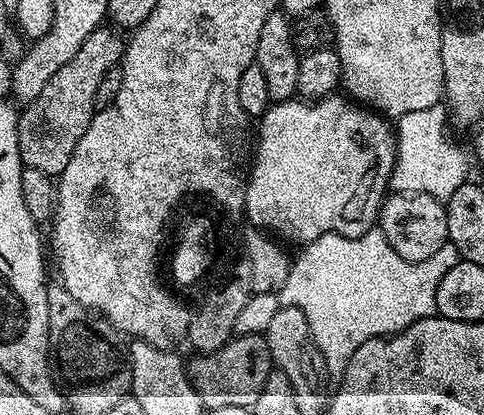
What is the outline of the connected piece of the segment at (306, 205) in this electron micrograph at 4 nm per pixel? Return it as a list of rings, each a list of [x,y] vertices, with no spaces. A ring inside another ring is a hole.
[[[332,95],[318,99],[290,99],[272,104],[271,108],[258,118],[257,144],[253,149],[253,160],[246,178],[247,203],[245,214],[250,224],[260,231],[266,231],[276,238],[287,241],[306,243],[316,241],[326,233],[340,233],[343,237],[359,237],[378,222],[379,209],[383,206],[383,198],[391,184],[391,173],[394,171],[396,153],[396,130],[380,114],[348,99],[346,96]]]

